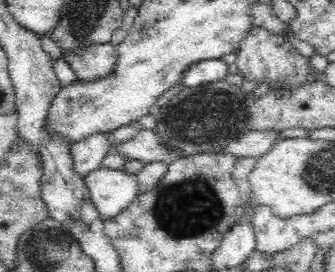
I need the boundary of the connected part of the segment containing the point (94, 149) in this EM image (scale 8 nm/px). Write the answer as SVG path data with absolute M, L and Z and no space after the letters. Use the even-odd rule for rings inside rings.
M93 133L79 142L74 142L70 146L73 170L84 180L90 172L101 167L108 151L109 141L105 133Z

